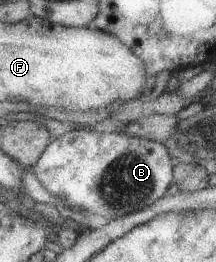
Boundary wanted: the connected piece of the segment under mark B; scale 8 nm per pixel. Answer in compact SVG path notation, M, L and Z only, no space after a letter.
M83 128L56 138L31 170L51 193L65 198L71 209L77 209L75 216L82 218L98 214L107 220L113 220L138 211L166 195L169 182L172 181L172 167L173 160L168 150L157 141L130 136L124 132L95 132Z

